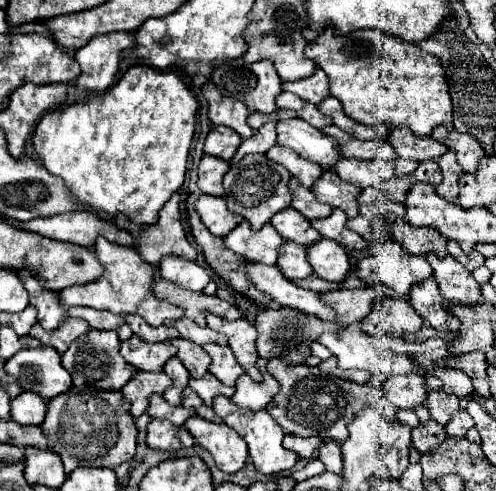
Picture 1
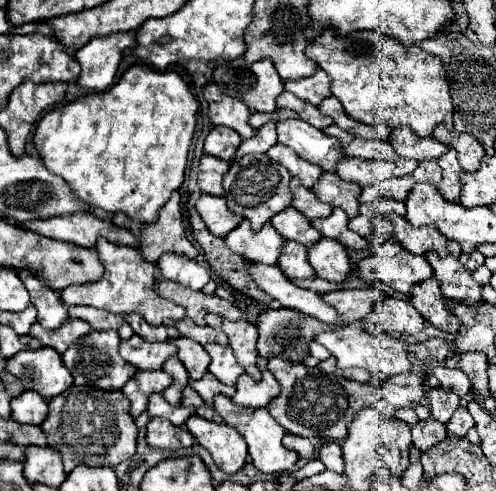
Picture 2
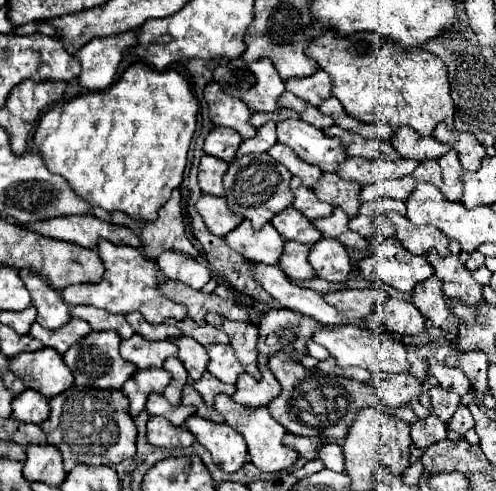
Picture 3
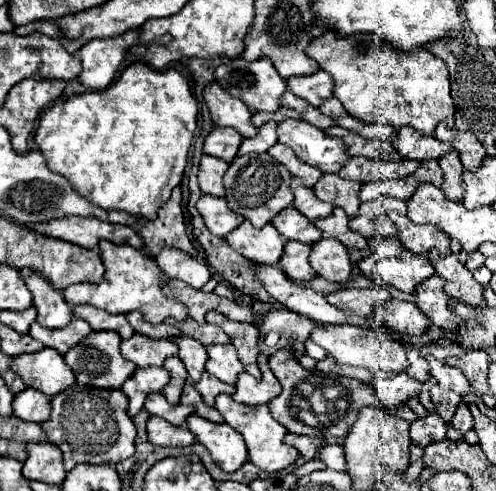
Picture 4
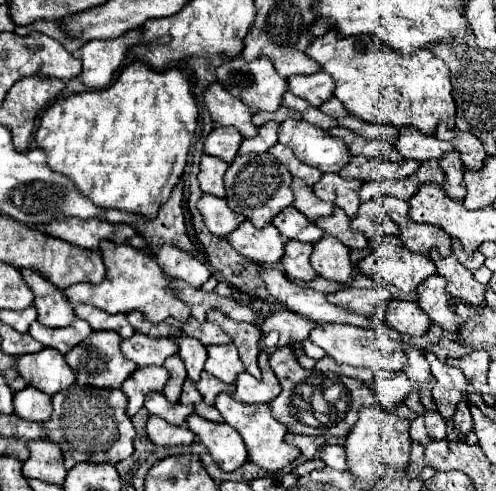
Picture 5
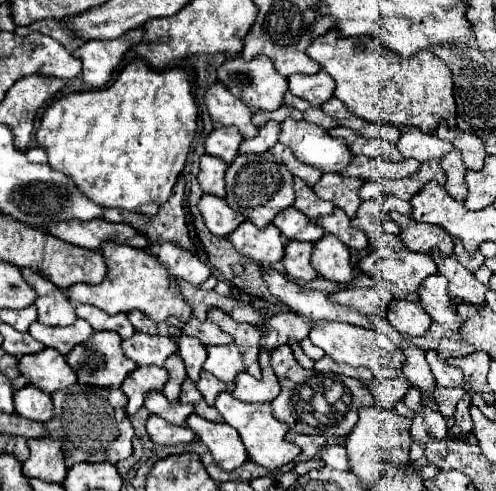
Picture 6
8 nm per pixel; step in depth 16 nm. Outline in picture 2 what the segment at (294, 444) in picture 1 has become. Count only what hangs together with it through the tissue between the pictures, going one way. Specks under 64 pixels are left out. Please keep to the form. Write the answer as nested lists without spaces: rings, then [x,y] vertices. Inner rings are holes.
[[[286,434],[284,436],[284,446],[292,448],[296,454],[300,454],[302,458],[314,458],[316,450],[322,446],[320,438],[302,438],[302,436],[294,436],[294,434]]]

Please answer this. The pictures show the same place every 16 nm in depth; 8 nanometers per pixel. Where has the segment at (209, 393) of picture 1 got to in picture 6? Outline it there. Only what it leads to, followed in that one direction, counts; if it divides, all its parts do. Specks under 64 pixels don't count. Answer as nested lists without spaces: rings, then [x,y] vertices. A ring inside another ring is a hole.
[[[202,372],[202,374],[200,374],[200,380],[196,382],[196,388],[198,388],[200,394],[204,396],[206,404],[208,404],[208,406],[214,406],[214,398],[216,398],[220,392],[232,392],[234,384],[232,384],[232,382],[226,384],[226,382],[222,382],[222,380],[218,380],[216,376],[212,376],[212,374],[208,374],[208,372]]]

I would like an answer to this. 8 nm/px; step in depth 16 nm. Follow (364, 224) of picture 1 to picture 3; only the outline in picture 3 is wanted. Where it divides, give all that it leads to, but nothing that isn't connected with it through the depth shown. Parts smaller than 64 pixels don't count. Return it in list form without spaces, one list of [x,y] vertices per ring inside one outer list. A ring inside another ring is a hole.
[[[356,216],[352,218],[348,224],[351,230],[358,232],[360,236],[372,236],[374,234],[374,226],[372,226],[372,220],[368,216]]]

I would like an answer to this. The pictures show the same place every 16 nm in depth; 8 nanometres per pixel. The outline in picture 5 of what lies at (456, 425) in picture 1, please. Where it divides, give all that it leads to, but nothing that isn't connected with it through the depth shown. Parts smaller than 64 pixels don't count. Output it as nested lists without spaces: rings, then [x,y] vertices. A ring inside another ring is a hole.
[[[462,400],[462,402],[458,404],[458,408],[456,408],[456,414],[454,414],[454,418],[452,418],[454,426],[456,426],[456,428],[458,428],[460,433],[463,435],[473,429],[473,419],[472,416],[470,416],[469,406],[469,402]]]

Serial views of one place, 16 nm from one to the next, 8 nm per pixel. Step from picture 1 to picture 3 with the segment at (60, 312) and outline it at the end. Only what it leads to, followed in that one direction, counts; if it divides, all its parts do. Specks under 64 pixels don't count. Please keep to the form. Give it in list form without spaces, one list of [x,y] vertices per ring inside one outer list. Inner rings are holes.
[[[26,268],[18,270],[18,274],[32,296],[32,304],[38,310],[38,322],[48,330],[56,330],[60,326],[64,326],[70,320],[70,312],[60,296],[60,292],[50,288],[38,274],[34,274]]]

